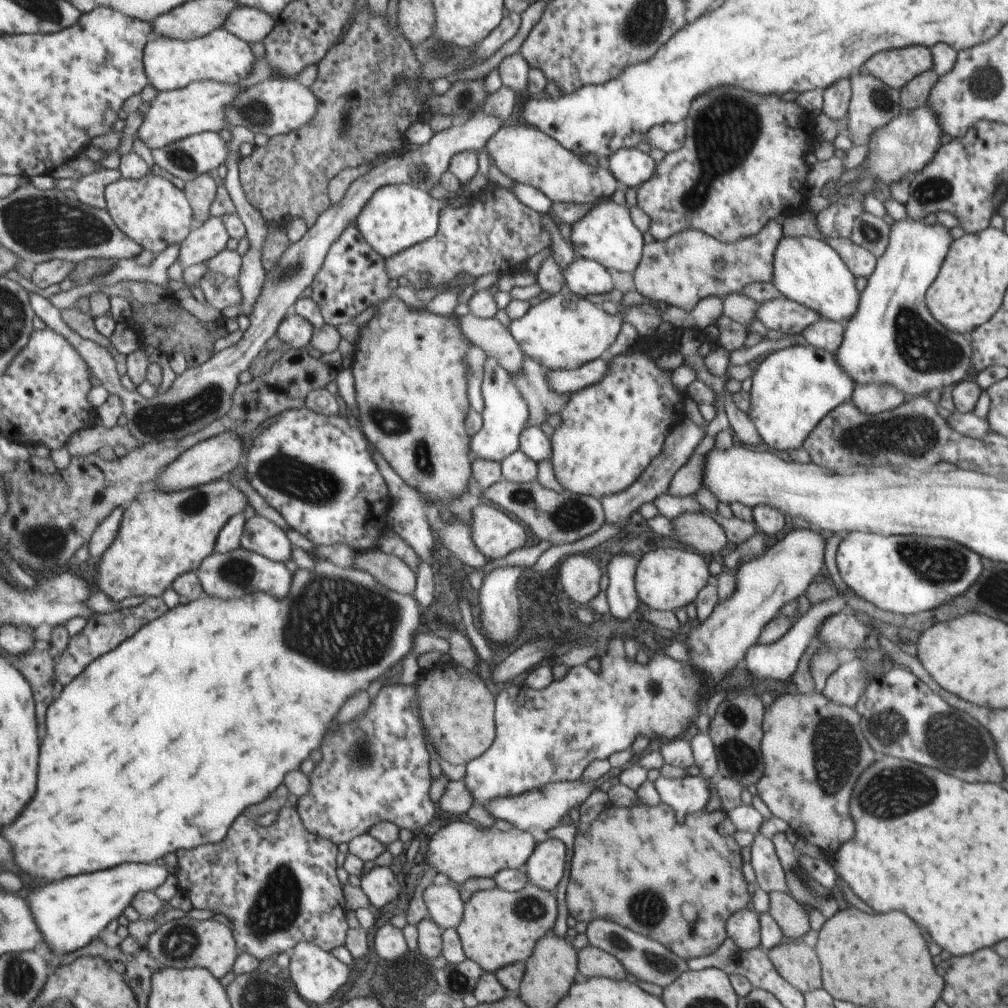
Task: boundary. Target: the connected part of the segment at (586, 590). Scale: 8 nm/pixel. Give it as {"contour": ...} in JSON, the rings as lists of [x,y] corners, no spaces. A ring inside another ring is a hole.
{"contour":[[[584,554],[568,556],[560,564],[559,575],[562,590],[570,599],[579,602],[580,606],[588,606],[600,592],[602,572],[597,562]]]}

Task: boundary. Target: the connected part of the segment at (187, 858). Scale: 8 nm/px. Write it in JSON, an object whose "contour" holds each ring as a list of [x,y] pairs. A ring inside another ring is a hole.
{"contour":[[[285,806],[280,810],[276,821],[270,826],[260,826],[255,819],[247,818],[241,815],[239,819],[231,825],[230,831],[227,833],[227,837],[223,839],[220,843],[206,844],[197,848],[184,849],[177,851],[176,857],[178,857],[178,886],[180,886],[180,892],[184,894],[192,906],[196,909],[202,910],[212,910],[216,912],[225,922],[228,922],[230,928],[232,928],[232,934],[234,934],[234,940],[236,940],[236,945],[238,946],[238,953],[250,954],[254,958],[262,961],[264,958],[278,955],[282,952],[290,953],[298,944],[302,942],[312,943],[326,952],[330,952],[332,948],[337,948],[344,945],[346,942],[347,931],[349,926],[345,920],[347,909],[345,907],[346,900],[343,894],[343,885],[338,880],[337,876],[337,863],[336,858],[338,856],[339,850],[337,845],[330,840],[321,838],[320,836],[314,836],[312,832],[308,832],[304,828],[304,824],[298,815],[296,809],[292,806]]]}

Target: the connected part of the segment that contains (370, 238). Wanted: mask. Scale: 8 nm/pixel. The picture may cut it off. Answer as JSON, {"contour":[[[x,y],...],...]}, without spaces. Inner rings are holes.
{"contour":[[[412,184],[382,186],[362,206],[356,220],[358,230],[382,259],[390,258],[436,235],[444,202],[434,199],[428,192]]]}

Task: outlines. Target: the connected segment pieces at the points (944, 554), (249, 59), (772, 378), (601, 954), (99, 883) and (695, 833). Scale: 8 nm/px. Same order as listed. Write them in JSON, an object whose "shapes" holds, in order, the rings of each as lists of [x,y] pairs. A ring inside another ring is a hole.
{"shapes":[[[[855,531],[843,534],[836,564],[842,580],[856,596],[872,602],[876,608],[914,616],[964,594],[976,583],[987,563],[966,546],[949,539]]],[[[216,28],[207,36],[189,40],[178,40],[152,34],[146,47],[144,65],[148,81],[158,92],[185,88],[188,84],[206,80],[224,82],[224,84],[240,84],[246,76],[256,68],[256,57],[250,43],[241,40],[234,33]]],[[[809,343],[770,352],[752,378],[749,392],[752,406],[748,416],[766,446],[782,453],[803,448],[804,438],[835,407],[850,401],[856,388],[852,376],[836,364],[834,352],[818,349]]],[[[591,945],[578,951],[577,969],[586,978],[606,977],[623,981],[627,974],[625,968],[615,956],[608,954],[602,948]]],[[[128,863],[84,876],[48,882],[46,886],[34,886],[32,890],[24,889],[28,896],[28,906],[32,908],[32,916],[38,930],[42,932],[46,946],[54,954],[62,956],[88,945],[93,938],[104,933],[108,924],[118,920],[140,892],[156,890],[164,884],[170,873],[166,864]]],[[[664,802],[656,806],[641,803],[630,807],[609,803],[589,828],[579,831],[574,838],[570,880],[566,888],[570,914],[574,920],[586,923],[596,918],[614,920],[632,932],[654,938],[685,961],[713,954],[728,938],[728,920],[753,900],[742,872],[742,848],[734,836],[720,836],[718,833],[718,824],[724,822],[726,816],[722,810],[707,812],[704,808],[679,819],[676,810]],[[684,902],[690,902],[696,910],[700,908],[694,924],[686,922],[680,914]]]]}

